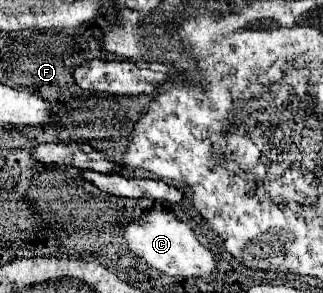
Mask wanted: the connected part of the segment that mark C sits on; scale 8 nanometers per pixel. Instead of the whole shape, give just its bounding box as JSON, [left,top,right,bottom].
[124,211,216,277]

